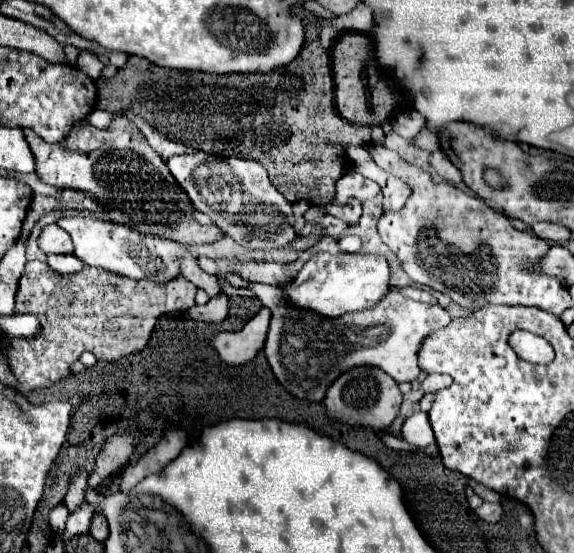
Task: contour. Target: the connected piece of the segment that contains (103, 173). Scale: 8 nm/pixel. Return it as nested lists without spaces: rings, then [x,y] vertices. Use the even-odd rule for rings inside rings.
[[[115,115],[107,131],[99,131],[87,121],[79,123],[61,145],[41,141],[31,129],[25,129],[23,133],[35,155],[37,175],[61,191],[75,189],[97,197],[109,221],[135,229],[137,233],[187,245],[209,245],[225,237],[221,229],[203,227],[193,219],[195,209],[187,193],[177,185],[167,163],[149,147],[141,131],[125,115]]]

